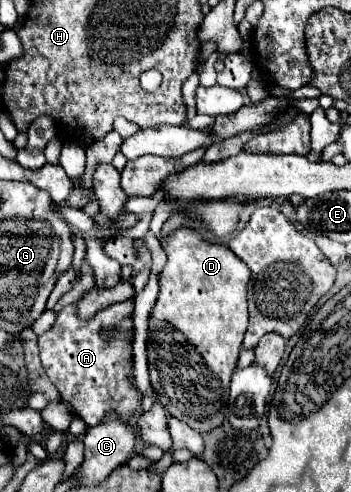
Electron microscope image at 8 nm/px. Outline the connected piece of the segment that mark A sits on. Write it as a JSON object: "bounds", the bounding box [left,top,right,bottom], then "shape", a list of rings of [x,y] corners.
{"bounds":[39,300,141,428],"shape":[[[125,300],[89,320],[77,318],[75,306],[65,306],[53,328],[39,336],[47,376],[89,428],[101,424],[109,412],[119,412],[129,422],[141,410],[141,394],[133,388],[133,330],[133,300]]]}

